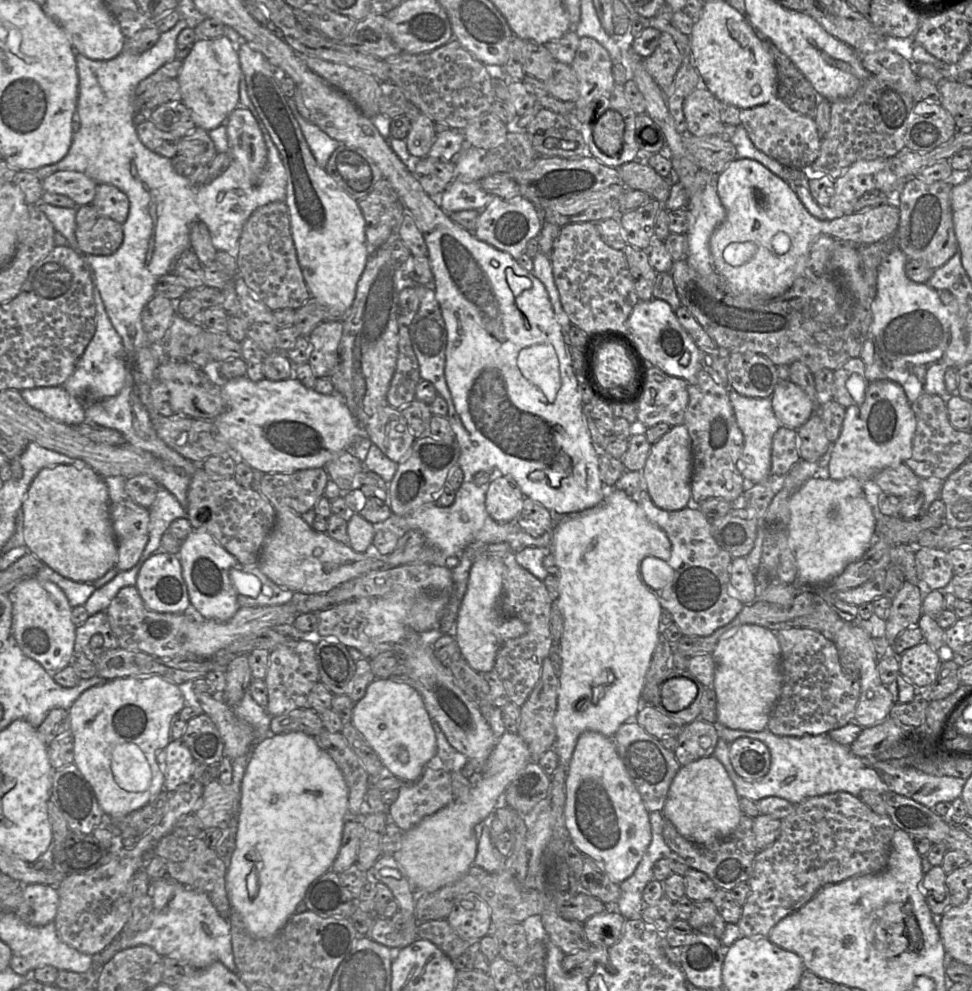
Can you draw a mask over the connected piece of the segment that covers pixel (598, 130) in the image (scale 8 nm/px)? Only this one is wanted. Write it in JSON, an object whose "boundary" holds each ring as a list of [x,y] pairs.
{"boundary":[[[606,110],[592,128],[596,146],[608,156],[614,156],[622,149],[625,123],[621,114],[615,110]]]}

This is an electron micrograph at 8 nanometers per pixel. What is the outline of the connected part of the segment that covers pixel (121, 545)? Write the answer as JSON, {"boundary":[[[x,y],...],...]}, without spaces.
{"boundary":[[[121,476],[104,478],[118,548],[115,567],[119,571],[128,570],[137,564],[149,536],[149,510],[133,502],[126,493],[126,479]]]}

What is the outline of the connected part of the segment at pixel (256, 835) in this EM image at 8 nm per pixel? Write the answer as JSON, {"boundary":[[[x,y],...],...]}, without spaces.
{"boundary":[[[288,732],[267,736],[253,748],[240,788],[240,806],[235,849],[226,871],[225,887],[233,911],[237,912],[247,929],[256,937],[267,938],[281,930],[303,901],[308,886],[330,871],[341,842],[342,830],[348,820],[348,787],[335,761],[317,743],[314,737],[302,732]]]}

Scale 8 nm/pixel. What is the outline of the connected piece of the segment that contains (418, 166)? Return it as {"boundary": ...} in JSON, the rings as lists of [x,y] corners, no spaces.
{"boundary":[[[410,154],[406,163],[424,191],[431,197],[439,197],[454,177],[455,162],[433,157],[415,158]]]}

